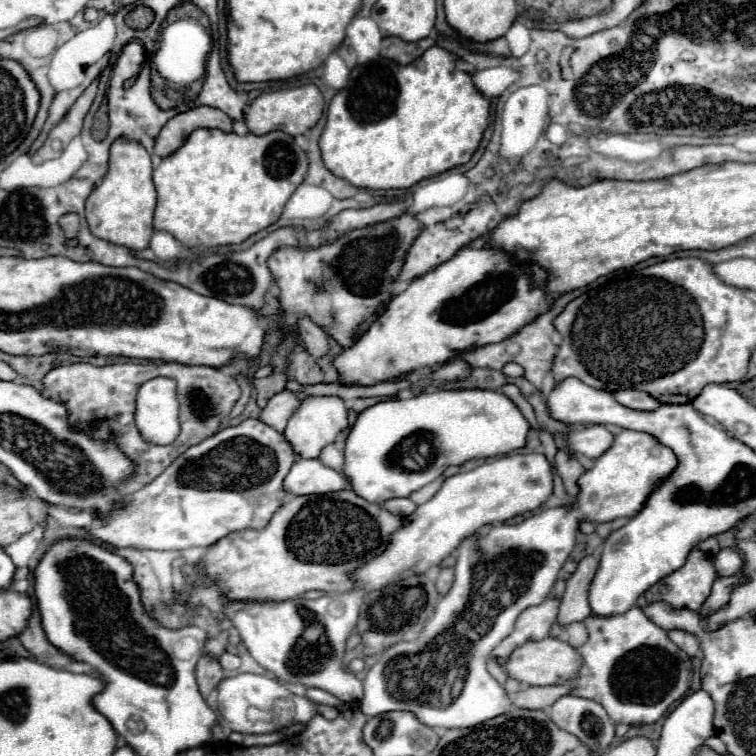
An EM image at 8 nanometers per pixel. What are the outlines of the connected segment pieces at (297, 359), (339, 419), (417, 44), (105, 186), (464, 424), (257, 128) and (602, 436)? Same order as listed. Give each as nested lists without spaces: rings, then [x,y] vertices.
[[[294,345],[286,359],[288,359],[288,371],[290,371],[292,379],[298,381],[300,385],[324,383],[324,371],[316,363],[316,359],[306,353],[306,349],[302,345]]]
[[[306,397],[298,411],[290,417],[288,427],[284,431],[284,437],[290,441],[292,449],[304,457],[304,459],[316,459],[320,455],[320,449],[326,447],[328,443],[332,443],[336,439],[336,435],[346,429],[348,425],[348,411],[346,405],[340,397]]]
[[[386,37],[382,43],[382,57],[390,57],[402,65],[408,65],[410,61],[414,61],[416,57],[420,57],[428,47],[432,47],[436,43],[436,37],[426,37],[422,41],[402,41],[400,37]]]
[[[118,137],[110,145],[110,165],[108,165],[108,171],[106,171],[102,183],[86,199],[86,221],[88,221],[90,231],[96,237],[102,237],[102,239],[106,239],[110,243],[116,243],[116,245],[126,245],[132,251],[146,249],[148,243],[150,243],[150,237],[154,233],[154,227],[152,227],[154,207],[156,207],[156,189],[154,189],[154,183],[152,183],[150,153],[140,143],[134,143],[126,137]]]
[[[438,389],[430,393],[420,393],[412,399],[380,401],[364,409],[350,429],[344,449],[342,475],[350,481],[350,489],[358,497],[370,503],[384,503],[394,497],[408,497],[412,491],[438,479],[450,465],[462,465],[470,459],[508,455],[510,451],[522,449],[528,431],[530,425],[520,409],[500,391]]]
[[[310,83],[310,85],[300,85],[300,87],[290,87],[290,89],[258,95],[248,107],[246,125],[254,135],[282,129],[284,133],[290,133],[292,137],[296,137],[296,135],[302,135],[308,129],[312,129],[318,123],[318,119],[322,117],[322,111],[324,111],[324,97],[322,97],[320,89]]]
[[[588,425],[588,427],[582,427],[582,429],[570,431],[566,435],[566,439],[568,439],[568,447],[574,453],[580,453],[580,455],[586,455],[590,459],[596,459],[612,445],[614,433],[608,431],[602,425]]]

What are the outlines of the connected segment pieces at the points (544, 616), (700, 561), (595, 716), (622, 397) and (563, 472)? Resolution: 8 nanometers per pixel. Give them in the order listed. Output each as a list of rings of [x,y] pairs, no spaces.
[[[546,597],[540,605],[528,607],[516,621],[514,631],[492,651],[496,663],[506,663],[510,653],[526,641],[540,641],[550,635],[550,627],[558,615],[558,599]]]
[[[692,549],[684,567],[652,585],[646,591],[646,599],[648,603],[666,601],[676,609],[686,607],[696,611],[710,595],[716,577],[712,557],[700,549]]]
[[[560,697],[552,705],[552,721],[560,729],[574,733],[594,753],[604,753],[614,741],[614,725],[606,709],[592,699]]]
[[[626,389],[626,391],[614,391],[612,393],[614,399],[624,405],[624,407],[630,407],[630,409],[638,409],[638,411],[654,411],[660,407],[660,403],[650,397],[648,393],[644,391],[638,391],[638,389]]]
[[[558,449],[556,453],[556,459],[554,459],[554,465],[556,465],[556,471],[558,475],[562,477],[564,481],[564,487],[566,491],[570,493],[570,497],[576,497],[578,495],[578,477],[584,473],[584,467],[576,461],[576,457],[572,457],[568,451],[564,449]]]

